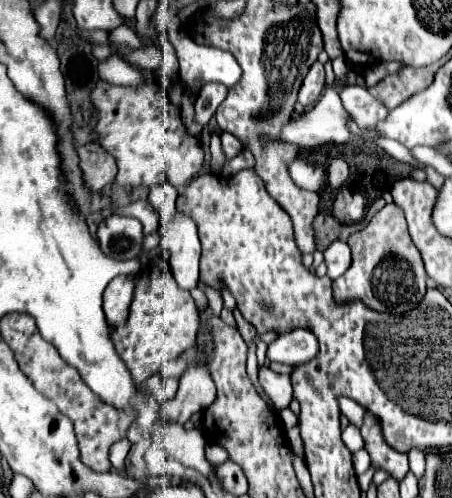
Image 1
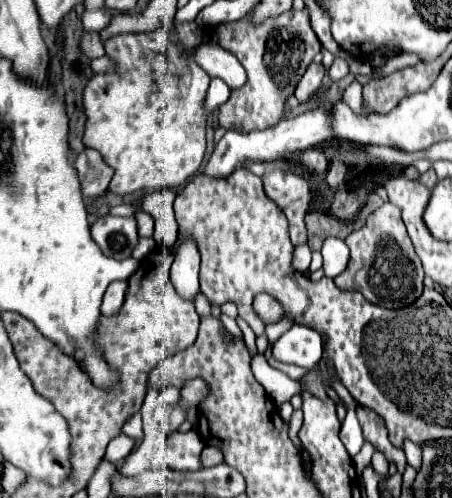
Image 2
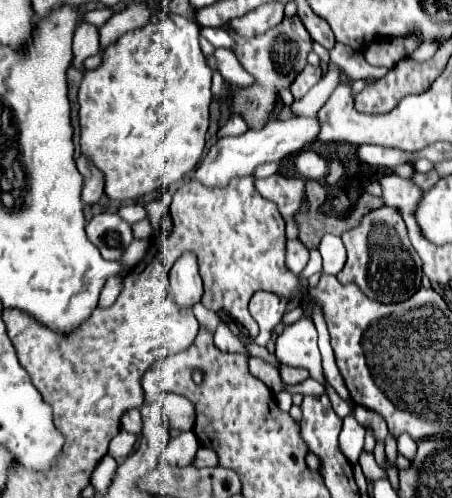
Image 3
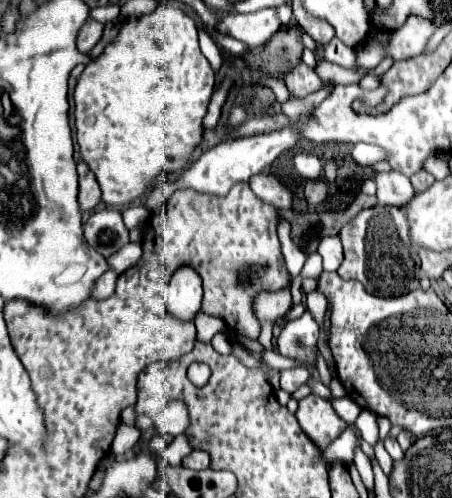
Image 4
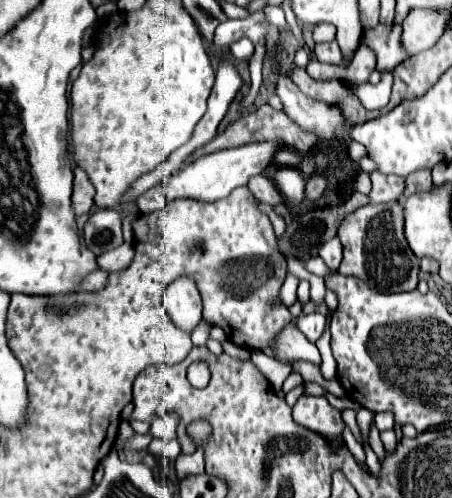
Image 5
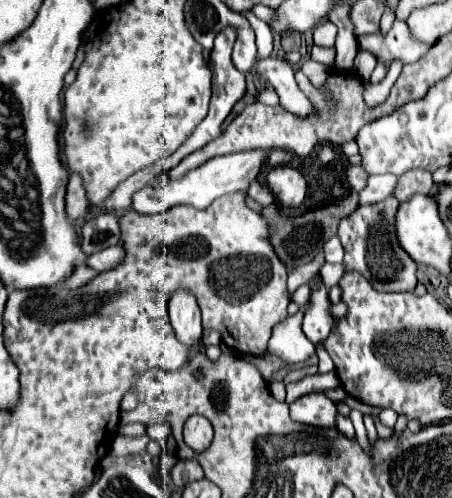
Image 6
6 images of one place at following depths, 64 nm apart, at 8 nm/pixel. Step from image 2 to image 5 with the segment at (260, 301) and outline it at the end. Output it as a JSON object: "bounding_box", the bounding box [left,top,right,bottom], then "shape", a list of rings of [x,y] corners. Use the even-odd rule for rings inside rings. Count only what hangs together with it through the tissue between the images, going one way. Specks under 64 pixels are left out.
{"bounding_box":[278,274,298,306],"shape":[[[288,274],[284,286],[280,288],[280,294],[278,294],[278,302],[282,302],[284,306],[292,306],[296,302],[296,286],[298,286],[298,280],[294,276]]]}

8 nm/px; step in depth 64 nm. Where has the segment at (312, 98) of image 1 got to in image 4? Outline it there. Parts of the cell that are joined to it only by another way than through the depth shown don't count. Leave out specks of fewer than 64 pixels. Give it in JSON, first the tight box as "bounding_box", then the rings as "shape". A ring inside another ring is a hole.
{"bounding_box":[286,64,322,98],"shape":[[[300,64],[292,74],[288,74],[286,84],[290,93],[296,98],[303,98],[310,92],[322,88],[322,80],[318,78],[316,70],[308,68],[306,64]]]}

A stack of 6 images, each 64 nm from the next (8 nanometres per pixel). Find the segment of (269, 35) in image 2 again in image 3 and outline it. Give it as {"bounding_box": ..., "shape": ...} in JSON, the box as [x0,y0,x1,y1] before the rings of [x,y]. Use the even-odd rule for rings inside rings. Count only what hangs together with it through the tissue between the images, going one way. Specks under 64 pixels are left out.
{"bounding_box":[224,16,312,130],"shape":[[[300,16],[284,18],[276,28],[266,30],[264,34],[246,38],[236,34],[230,26],[224,26],[224,30],[232,36],[234,40],[234,54],[240,60],[240,64],[254,76],[254,84],[248,88],[238,90],[232,100],[230,100],[230,114],[244,118],[250,130],[260,130],[268,124],[268,120],[276,114],[278,106],[278,92],[282,88],[290,88],[294,78],[304,70],[306,58],[312,52],[312,36],[304,28]]]}

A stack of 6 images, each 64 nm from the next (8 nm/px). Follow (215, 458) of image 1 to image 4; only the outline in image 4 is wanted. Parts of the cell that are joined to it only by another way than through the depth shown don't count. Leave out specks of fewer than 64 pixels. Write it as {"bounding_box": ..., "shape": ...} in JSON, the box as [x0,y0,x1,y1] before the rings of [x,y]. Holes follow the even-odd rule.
{"bounding_box":[182,450,210,470],"shape":[[[194,450],[188,458],[184,458],[182,466],[192,468],[192,470],[204,470],[210,466],[210,454],[204,450]]]}

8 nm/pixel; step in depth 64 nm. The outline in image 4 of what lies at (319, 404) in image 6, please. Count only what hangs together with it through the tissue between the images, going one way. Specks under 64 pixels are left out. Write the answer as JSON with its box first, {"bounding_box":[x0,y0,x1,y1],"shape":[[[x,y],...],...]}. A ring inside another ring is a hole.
{"bounding_box":[296,396,348,450],"shape":[[[306,396],[298,402],[296,418],[304,434],[320,448],[326,450],[348,424],[334,412],[332,404],[318,396]]]}

